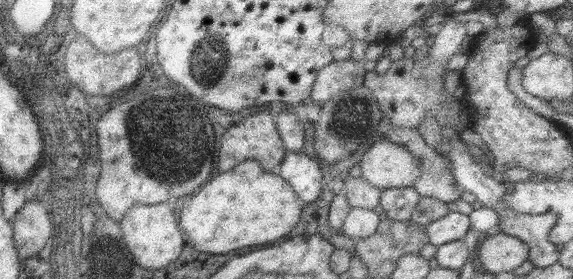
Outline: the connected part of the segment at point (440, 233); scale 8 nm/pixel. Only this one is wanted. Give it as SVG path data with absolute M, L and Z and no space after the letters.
M447 211L441 218L424 226L428 243L438 247L446 242L462 240L469 227L466 214Z

